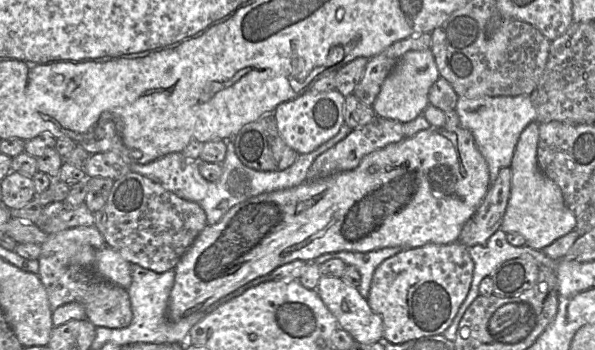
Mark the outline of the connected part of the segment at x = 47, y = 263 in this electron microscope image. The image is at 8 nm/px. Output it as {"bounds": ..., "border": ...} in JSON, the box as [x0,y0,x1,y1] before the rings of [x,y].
{"bounds":[38,225,132,328],"border":[[[95,225],[79,226],[51,233],[41,244],[38,257],[40,278],[51,310],[70,302],[78,302],[85,309],[86,319],[95,327],[124,328],[132,320],[130,300],[126,289],[99,277],[91,267],[74,263],[74,255],[83,245],[98,250],[106,245],[105,239]]]}

